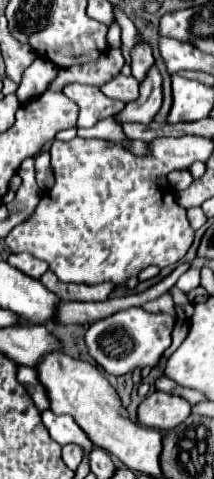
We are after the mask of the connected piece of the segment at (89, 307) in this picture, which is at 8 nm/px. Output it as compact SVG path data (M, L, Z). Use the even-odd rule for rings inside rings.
M180 264L168 278L154 284L152 288L148 288L142 294L110 298L110 300L104 300L104 302L60 302L56 320L62 322L62 324L84 324L84 322L96 322L96 320L100 320L104 316L110 316L110 314L114 314L122 308L142 306L142 304L162 296L166 290L170 290L184 270L188 270L188 264Z

